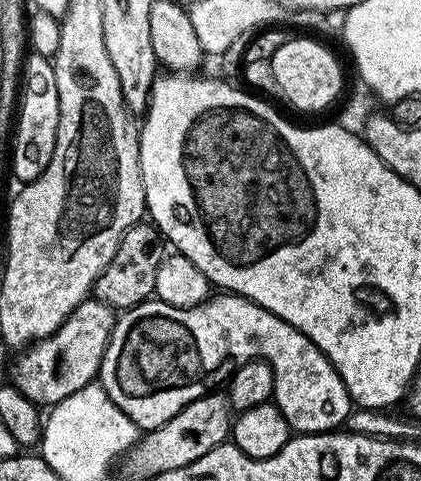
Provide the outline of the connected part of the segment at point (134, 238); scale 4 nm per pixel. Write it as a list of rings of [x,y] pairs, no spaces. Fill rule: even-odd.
[[[140,220],[137,225],[129,227],[123,234],[113,260],[109,260],[105,272],[101,272],[96,280],[93,287],[94,297],[119,312],[148,301],[155,294],[157,270],[165,257],[163,246],[165,247],[165,239],[154,225]]]

